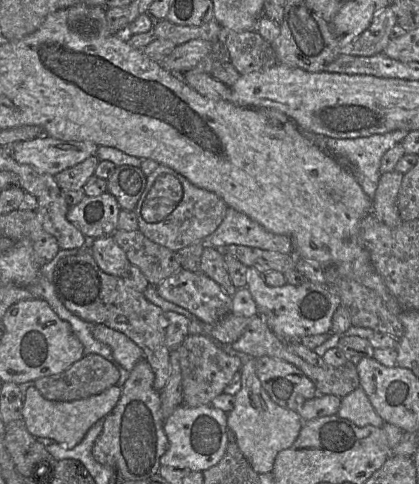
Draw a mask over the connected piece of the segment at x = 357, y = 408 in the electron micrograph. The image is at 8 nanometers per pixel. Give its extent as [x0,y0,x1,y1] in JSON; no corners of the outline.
[337,386,384,428]

